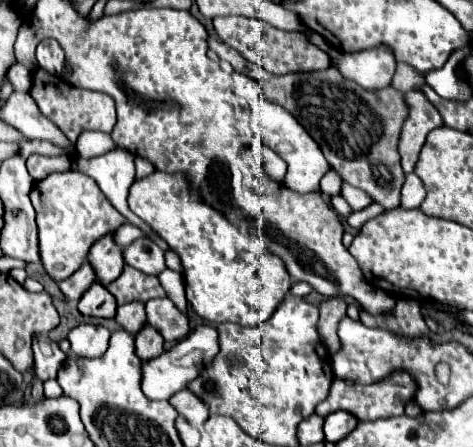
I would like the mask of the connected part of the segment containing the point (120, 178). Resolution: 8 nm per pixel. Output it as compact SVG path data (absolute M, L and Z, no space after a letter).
M117 148L117 150L111 150L103 156L91 158L91 160L77 158L77 160L73 160L73 168L81 170L83 174L89 174L97 182L97 186L105 192L109 202L127 218L127 222L139 226L145 234L151 236L151 240L153 240L153 236L157 236L157 244L161 246L163 252L167 252L167 250L171 250L169 244L157 232L153 232L153 228L149 224L139 220L127 206L129 186L135 182L133 158L135 156L131 152Z

